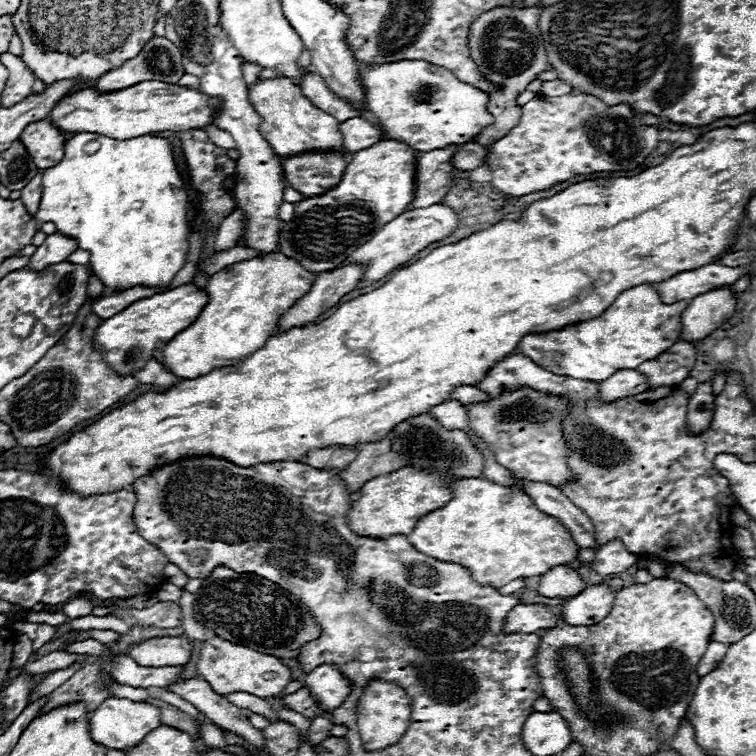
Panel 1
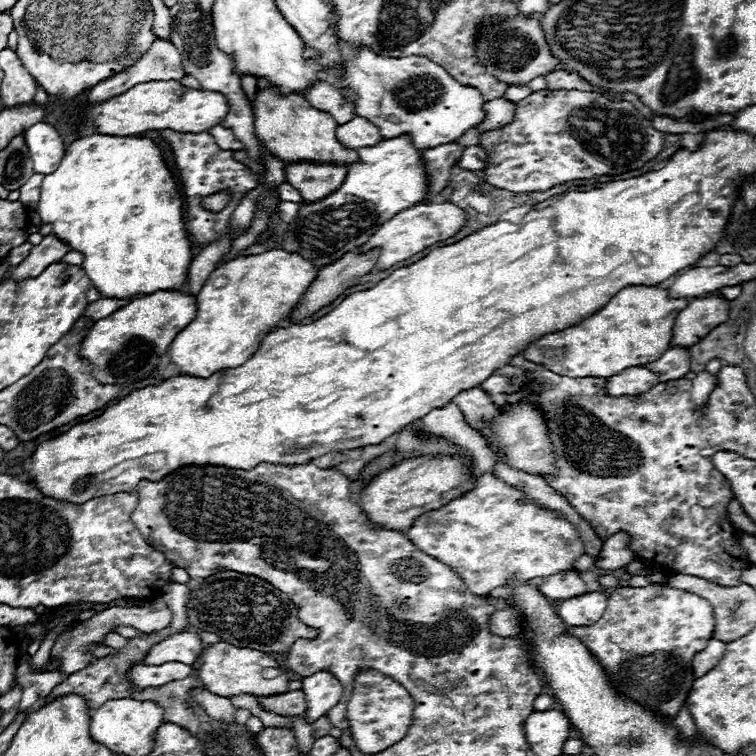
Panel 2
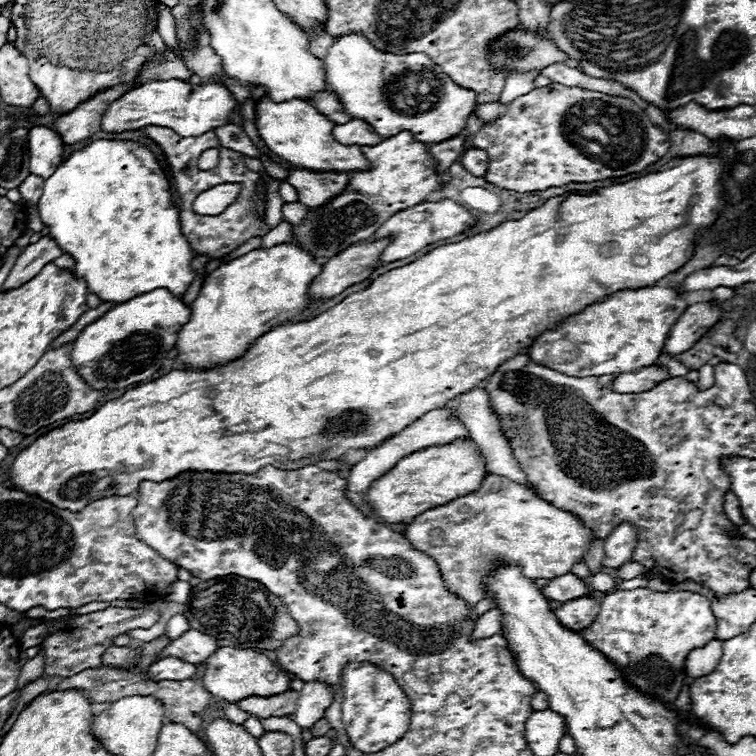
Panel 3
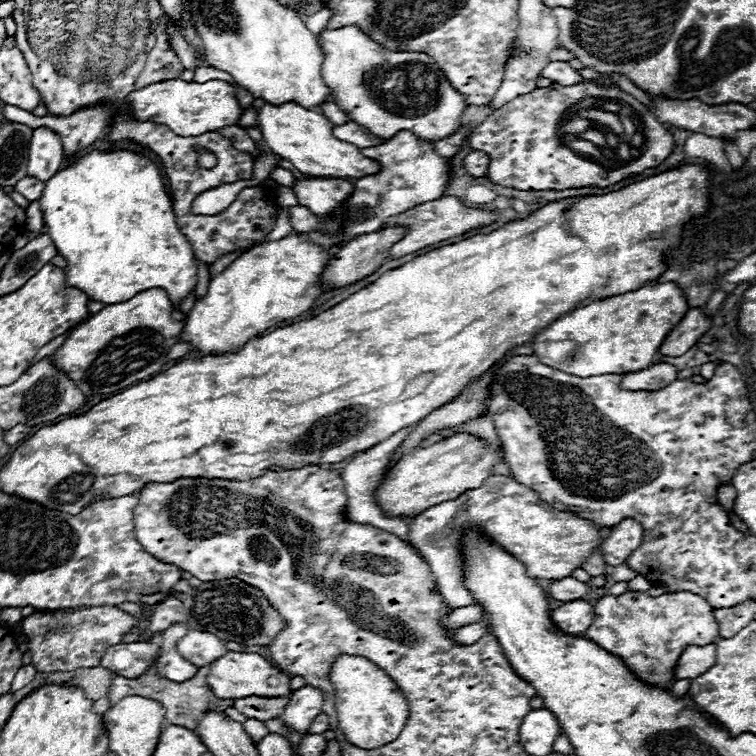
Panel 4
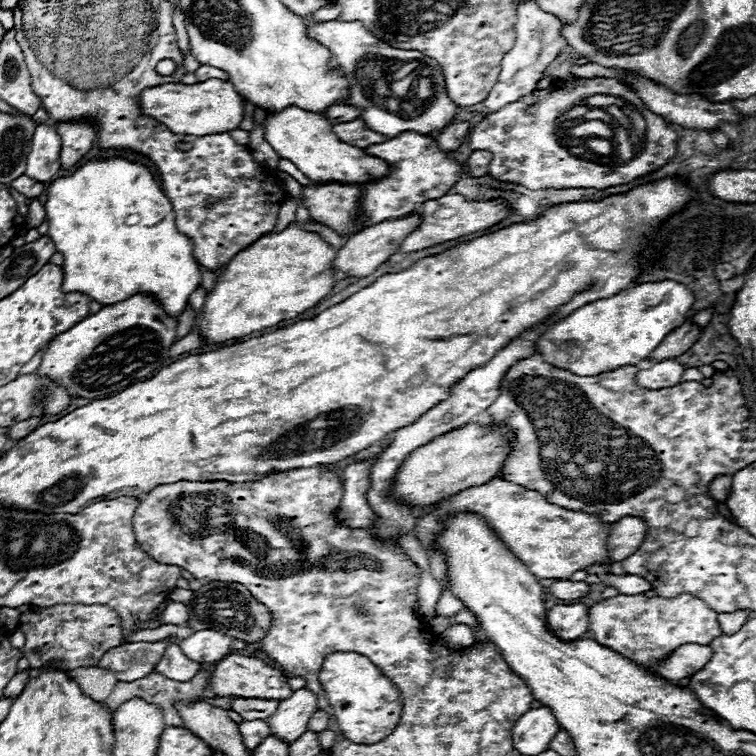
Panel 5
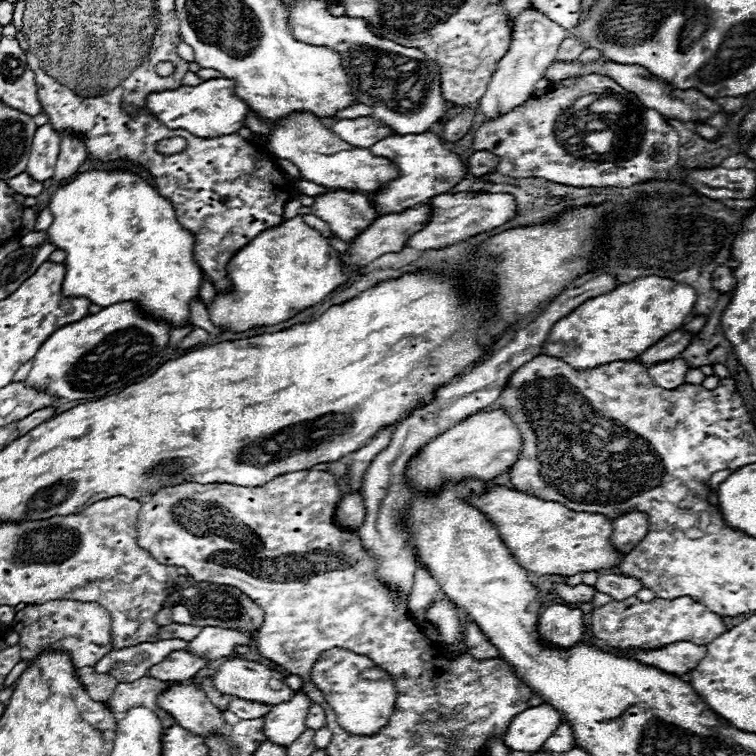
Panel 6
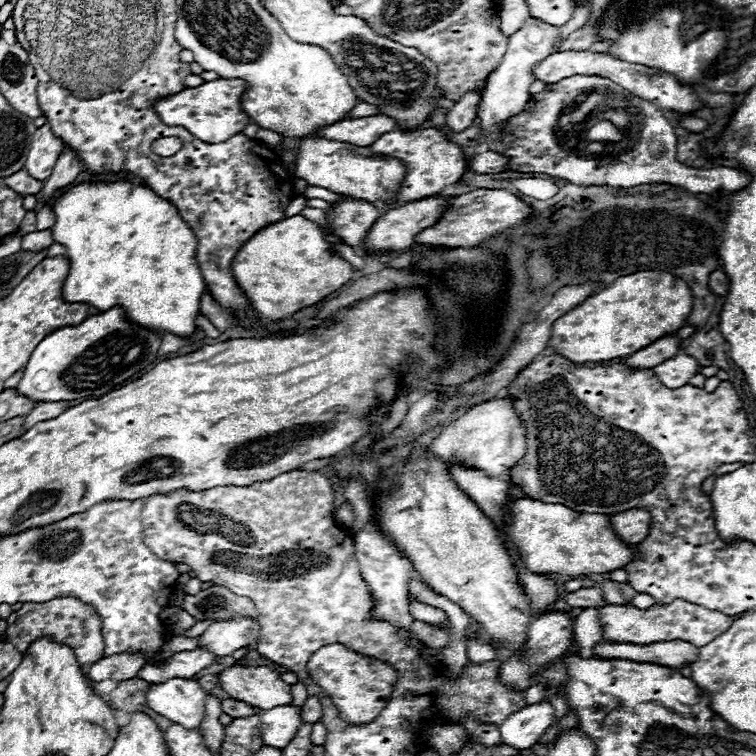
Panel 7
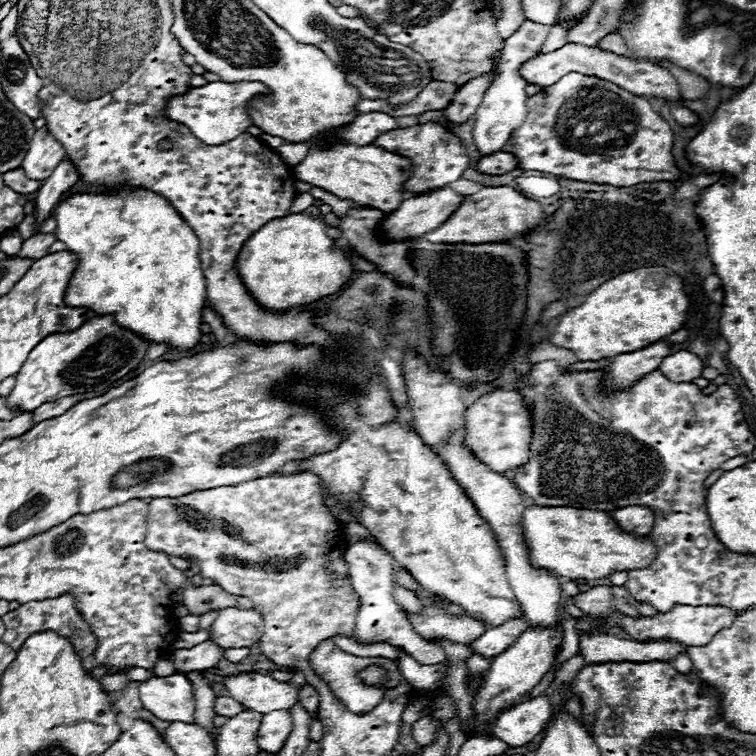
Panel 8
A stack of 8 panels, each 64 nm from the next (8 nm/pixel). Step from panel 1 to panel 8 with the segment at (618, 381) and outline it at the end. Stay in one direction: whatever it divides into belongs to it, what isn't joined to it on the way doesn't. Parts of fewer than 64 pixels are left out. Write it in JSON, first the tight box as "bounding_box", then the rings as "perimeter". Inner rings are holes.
{"bounding_box":[658,350,704,382],"perimeter":[[[680,350],[680,352],[666,356],[658,368],[672,382],[692,382],[702,376],[704,362],[696,354],[688,350]]]}

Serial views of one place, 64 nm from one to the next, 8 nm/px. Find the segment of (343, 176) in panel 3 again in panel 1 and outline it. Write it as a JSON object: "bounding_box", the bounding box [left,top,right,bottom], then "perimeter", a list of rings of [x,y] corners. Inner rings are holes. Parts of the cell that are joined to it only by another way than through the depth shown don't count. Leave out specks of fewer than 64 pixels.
{"bounding_box":[284,152,346,198],"perimeter":[[[308,152],[284,158],[284,176],[304,198],[322,196],[344,176],[346,162],[336,152]]]}

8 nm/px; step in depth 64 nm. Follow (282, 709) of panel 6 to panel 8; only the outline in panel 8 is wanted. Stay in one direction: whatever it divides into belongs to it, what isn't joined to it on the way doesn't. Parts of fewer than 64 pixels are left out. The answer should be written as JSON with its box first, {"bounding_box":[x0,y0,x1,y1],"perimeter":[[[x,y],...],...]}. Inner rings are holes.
{"bounding_box":[258,710,292,752],"perimeter":[[[276,710],[262,716],[258,728],[258,750],[260,752],[280,752],[284,742],[292,732],[292,716],[288,710]]]}

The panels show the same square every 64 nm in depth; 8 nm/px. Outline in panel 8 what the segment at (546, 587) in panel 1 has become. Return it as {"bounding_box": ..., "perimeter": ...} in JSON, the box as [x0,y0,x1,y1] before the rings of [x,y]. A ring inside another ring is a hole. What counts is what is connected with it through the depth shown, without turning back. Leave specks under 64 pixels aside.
{"bounding_box":[574,586,614,618],"perimeter":[[[596,586],[574,598],[574,604],[594,618],[608,618],[614,612],[614,594],[610,586]]]}

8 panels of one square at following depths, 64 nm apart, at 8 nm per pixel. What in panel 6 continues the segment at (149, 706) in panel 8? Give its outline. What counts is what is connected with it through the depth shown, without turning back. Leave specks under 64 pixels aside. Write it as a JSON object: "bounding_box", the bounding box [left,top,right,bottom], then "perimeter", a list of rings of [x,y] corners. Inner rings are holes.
{"bounding_box":[156,684,230,738],"perimeter":[[[170,684],[156,702],[158,708],[168,712],[178,726],[198,736],[208,736],[212,730],[222,732],[226,738],[230,736],[230,726],[222,720],[222,710],[210,704],[204,690],[194,684]]]}

